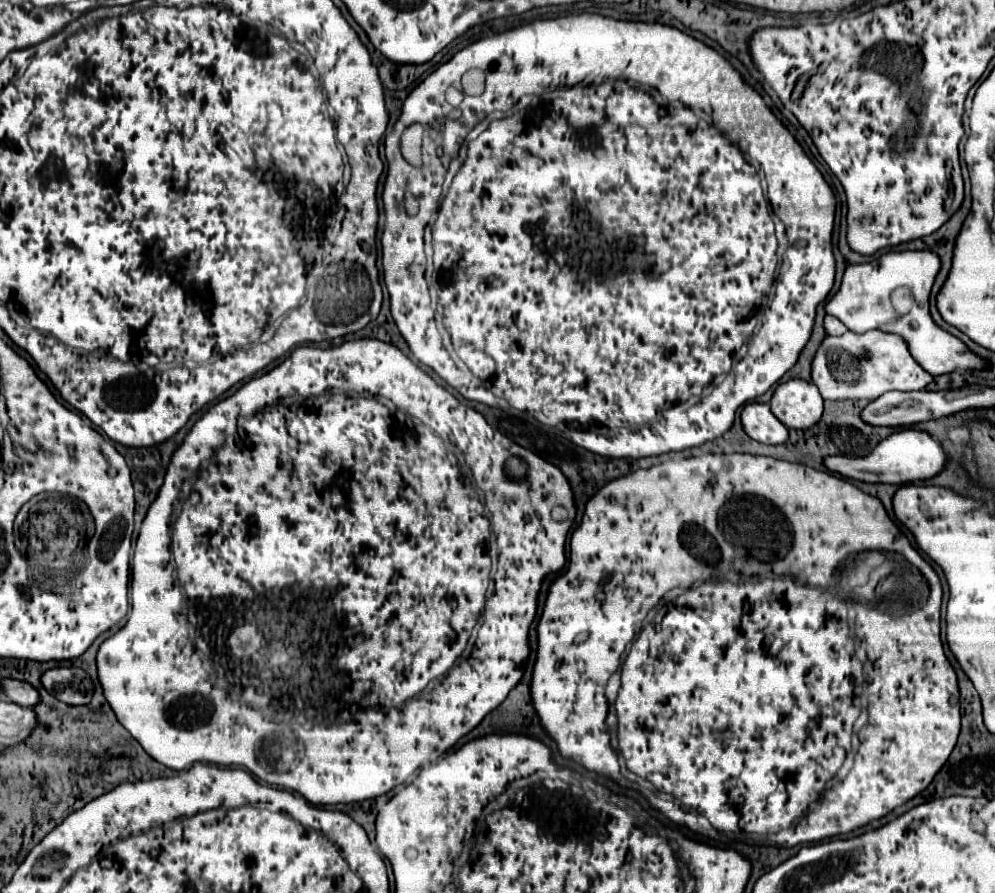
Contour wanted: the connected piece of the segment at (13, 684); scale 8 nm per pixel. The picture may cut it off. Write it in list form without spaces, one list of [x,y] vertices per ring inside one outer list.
[[[3,679],[1,687],[7,699],[21,707],[35,707],[35,703],[39,703],[39,691],[31,687],[29,683],[15,681],[15,679]]]

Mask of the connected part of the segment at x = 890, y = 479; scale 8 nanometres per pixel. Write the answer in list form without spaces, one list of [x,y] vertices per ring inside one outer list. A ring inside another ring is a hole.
[[[903,429],[891,433],[887,439],[883,439],[867,457],[827,457],[825,467],[829,471],[835,471],[843,477],[867,481],[867,483],[915,483],[925,481],[941,473],[947,463],[947,453],[941,447],[937,439],[933,439],[927,431],[917,429]]]

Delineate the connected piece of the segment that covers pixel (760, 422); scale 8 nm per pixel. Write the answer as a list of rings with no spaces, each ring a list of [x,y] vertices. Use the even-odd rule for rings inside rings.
[[[749,403],[741,411],[741,423],[745,433],[767,445],[785,443],[789,439],[789,429],[769,411],[769,405],[765,403]]]

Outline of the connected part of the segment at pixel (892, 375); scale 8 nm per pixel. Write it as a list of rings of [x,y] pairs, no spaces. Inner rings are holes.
[[[849,331],[841,337],[827,337],[813,359],[811,377],[823,399],[867,401],[875,401],[887,391],[919,391],[933,381],[933,377],[913,359],[905,339],[883,331],[869,331],[863,335]]]

